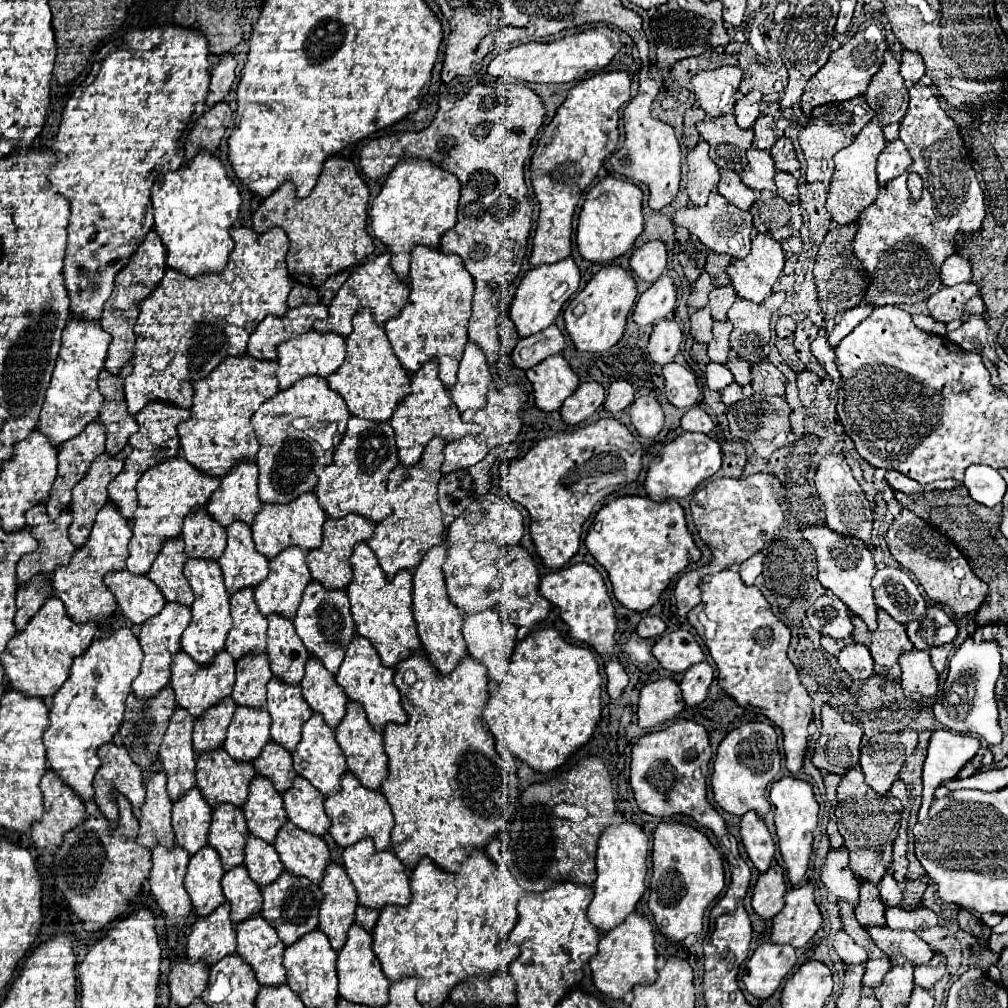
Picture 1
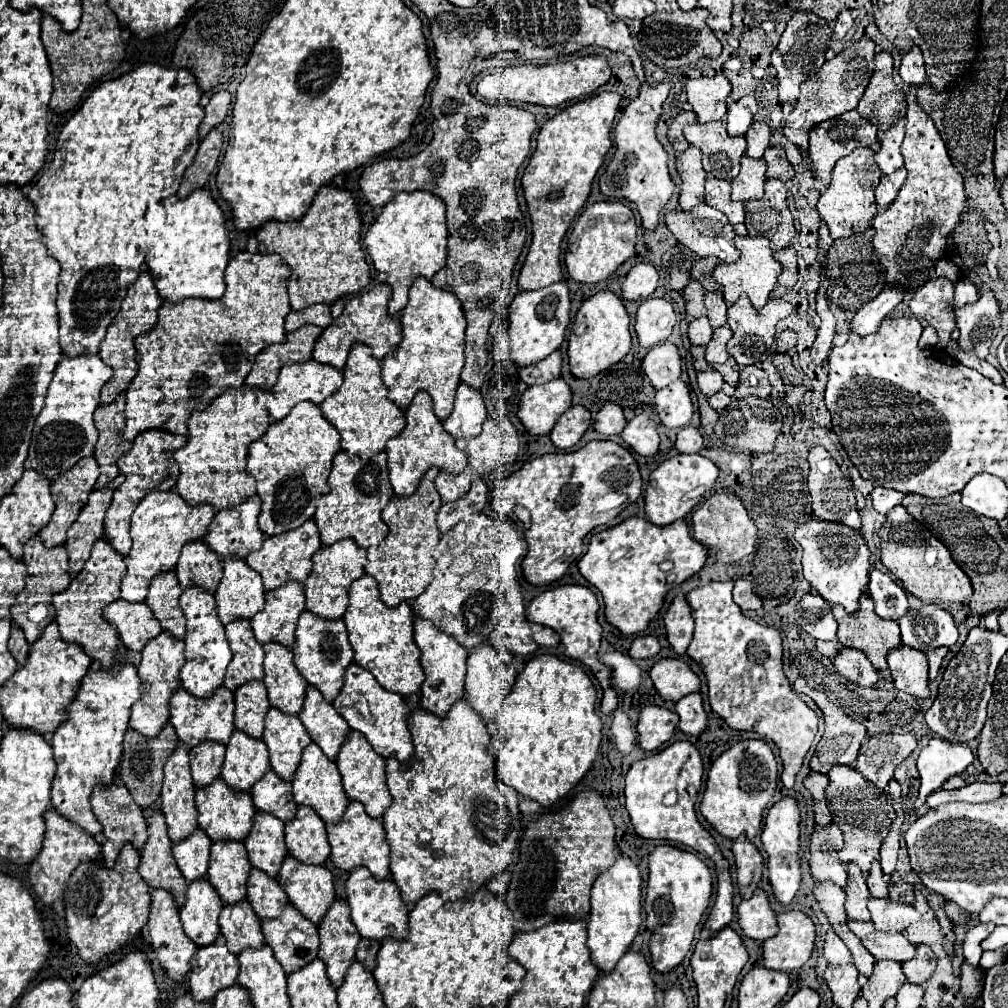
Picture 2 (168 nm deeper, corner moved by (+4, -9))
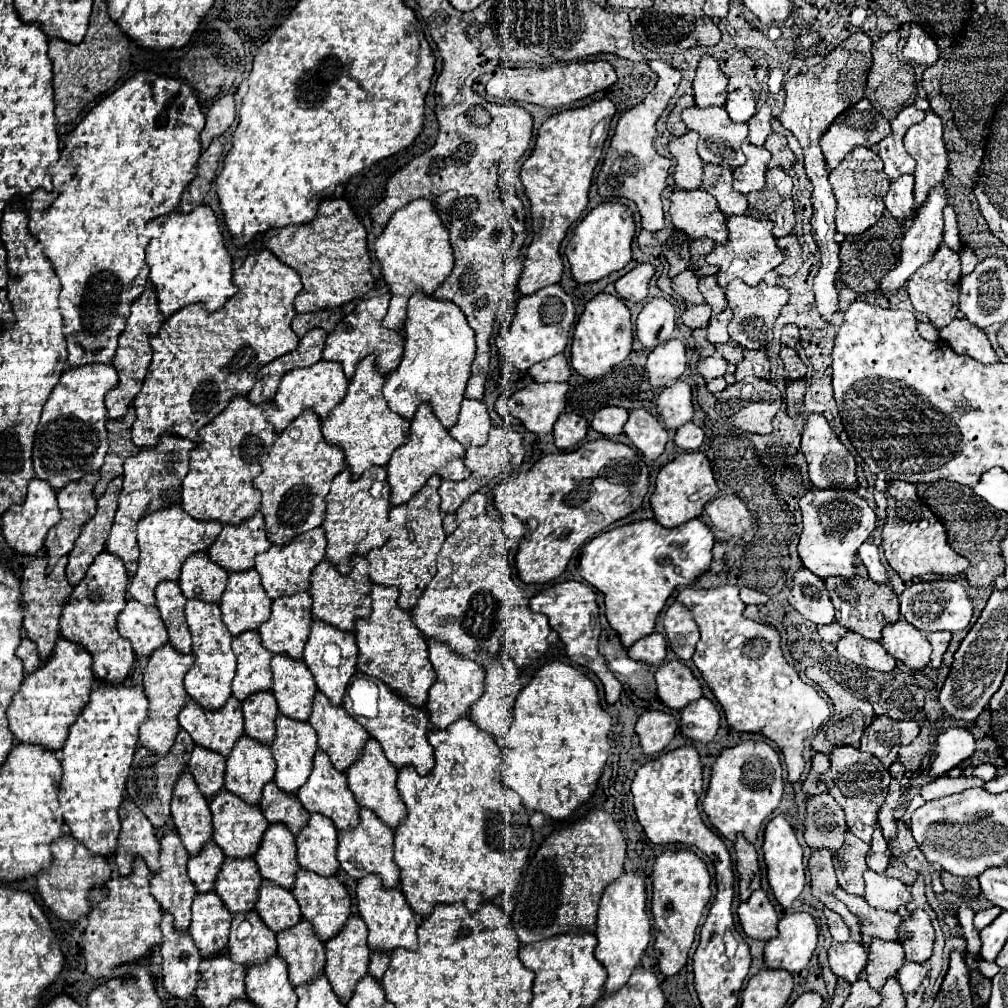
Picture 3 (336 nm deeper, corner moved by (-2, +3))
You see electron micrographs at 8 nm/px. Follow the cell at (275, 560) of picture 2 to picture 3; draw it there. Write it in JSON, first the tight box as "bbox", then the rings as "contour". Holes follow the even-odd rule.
{"bbox":[255,528,325,600],"contour":[[[313,528],[311,532],[297,536],[291,544],[287,544],[287,548],[271,546],[267,552],[259,554],[255,558],[255,570],[261,576],[261,584],[267,592],[267,596],[271,600],[277,600],[281,596],[293,596],[293,594],[305,592],[309,588],[311,572],[323,560],[325,560],[325,532],[323,532],[323,528]]]}

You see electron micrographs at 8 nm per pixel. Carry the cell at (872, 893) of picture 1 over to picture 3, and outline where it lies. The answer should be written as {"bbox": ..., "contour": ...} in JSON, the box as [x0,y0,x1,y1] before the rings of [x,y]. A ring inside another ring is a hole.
{"bbox":[833,830,869,896],"contour":[[[849,830],[845,832],[845,844],[833,852],[833,866],[837,872],[839,886],[849,894],[863,896],[863,872],[867,870],[865,854],[869,844],[853,836]]]}

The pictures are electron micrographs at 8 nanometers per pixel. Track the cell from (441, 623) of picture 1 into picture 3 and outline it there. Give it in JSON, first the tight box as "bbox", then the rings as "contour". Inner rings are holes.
{"bbox":[427,640,485,728],"contour":[[[435,640],[429,642],[429,660],[437,672],[437,680],[431,686],[429,700],[427,700],[429,720],[433,722],[435,728],[447,728],[453,722],[457,722],[459,718],[467,716],[471,712],[473,704],[481,698],[485,670],[471,660],[463,660],[461,656],[455,658],[455,652],[451,652],[451,648],[447,648],[445,644],[441,646]]]}

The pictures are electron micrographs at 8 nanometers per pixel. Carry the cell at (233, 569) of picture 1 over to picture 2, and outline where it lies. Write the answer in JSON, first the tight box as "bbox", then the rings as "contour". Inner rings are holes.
{"bbox":[215,556,265,624],"contour":[[[239,556],[223,560],[223,578],[215,590],[217,614],[223,624],[255,616],[265,604],[263,578]]]}

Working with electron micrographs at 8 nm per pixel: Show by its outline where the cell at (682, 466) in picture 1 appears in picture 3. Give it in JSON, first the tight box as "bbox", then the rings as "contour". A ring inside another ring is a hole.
{"bbox":[651,452,717,528],"contour":[[[685,452],[673,462],[665,464],[655,480],[655,492],[651,496],[651,508],[655,520],[665,528],[677,528],[703,514],[703,508],[717,494],[717,484],[711,472],[711,464],[703,452]]]}

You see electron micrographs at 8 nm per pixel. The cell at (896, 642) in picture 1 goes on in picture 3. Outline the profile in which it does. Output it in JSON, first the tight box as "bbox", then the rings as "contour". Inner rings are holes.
{"bbox":[823,558,899,640],"contour":[[[855,558],[855,576],[853,578],[827,576],[827,578],[823,578],[823,582],[825,582],[831,602],[835,606],[835,622],[845,626],[847,630],[855,630],[863,638],[879,640],[881,630],[899,618],[899,602],[897,602],[897,594],[893,592],[893,588],[887,584],[873,582],[859,558]]]}

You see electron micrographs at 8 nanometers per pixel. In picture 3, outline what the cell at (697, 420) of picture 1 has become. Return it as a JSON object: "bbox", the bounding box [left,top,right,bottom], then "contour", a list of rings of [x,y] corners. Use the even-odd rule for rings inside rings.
{"bbox":[673,422,703,450],"contour":[[[687,422],[683,428],[677,430],[673,442],[683,450],[699,450],[699,446],[703,444],[703,430],[693,422]]]}

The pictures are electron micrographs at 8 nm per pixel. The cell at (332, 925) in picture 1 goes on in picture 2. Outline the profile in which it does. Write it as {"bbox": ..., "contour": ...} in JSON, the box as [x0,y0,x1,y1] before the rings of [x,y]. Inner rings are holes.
{"bbox":[319,898,359,988],"contour":[[[335,898],[319,922],[319,958],[325,962],[327,976],[335,988],[341,986],[341,980],[355,958],[359,938],[355,924],[349,920],[349,904]]]}

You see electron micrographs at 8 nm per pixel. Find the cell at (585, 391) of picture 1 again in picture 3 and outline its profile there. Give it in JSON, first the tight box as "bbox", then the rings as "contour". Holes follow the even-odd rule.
{"bbox":[555,414,587,450],"contour":[[[561,414],[559,420],[555,422],[555,446],[559,450],[569,450],[573,446],[577,446],[579,442],[583,442],[585,434],[587,434],[587,420],[579,414]]]}

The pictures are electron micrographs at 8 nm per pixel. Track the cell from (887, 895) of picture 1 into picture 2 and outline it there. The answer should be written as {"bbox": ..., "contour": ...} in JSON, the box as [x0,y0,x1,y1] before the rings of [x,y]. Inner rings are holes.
{"bbox":[867,862,889,898],"contour":[[[879,862],[873,864],[873,868],[867,874],[867,886],[873,898],[887,898],[889,896],[889,882],[879,866]]]}

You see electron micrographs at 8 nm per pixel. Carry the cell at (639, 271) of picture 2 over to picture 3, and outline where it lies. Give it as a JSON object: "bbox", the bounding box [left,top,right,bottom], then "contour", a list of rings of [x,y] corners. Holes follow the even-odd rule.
{"bbox":[615,264,655,302],"contour":[[[639,264],[615,282],[615,290],[627,302],[643,302],[647,298],[647,286],[653,274],[655,268],[651,264]]]}

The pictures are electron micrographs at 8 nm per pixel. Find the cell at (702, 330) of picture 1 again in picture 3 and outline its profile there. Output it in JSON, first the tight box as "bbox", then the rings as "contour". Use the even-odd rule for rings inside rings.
{"bbox":[683,304,711,330],"contour":[[[697,304],[697,306],[687,306],[687,310],[683,312],[683,324],[691,330],[695,328],[707,328],[709,318],[711,318],[711,306],[709,304]]]}

